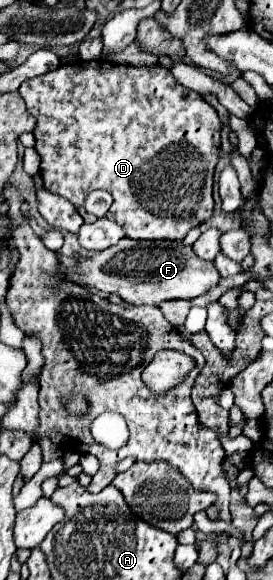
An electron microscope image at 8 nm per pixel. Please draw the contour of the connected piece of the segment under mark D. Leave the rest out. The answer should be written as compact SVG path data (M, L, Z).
M95 60L95 62L75 62L75 64L61 64L59 68L51 70L49 74L35 76L19 88L27 112L37 120L37 126L33 130L35 134L35 150L41 156L41 178L43 186L63 198L69 198L69 202L75 204L77 212L83 216L85 222L93 222L95 216L87 214L83 208L83 202L91 190L107 190L113 196L113 204L109 210L109 216L125 230L125 236L131 240L183 240L187 232L195 226L201 226L213 216L213 170L217 166L219 158L219 146L221 146L221 120L213 106L209 106L197 92L181 86L175 82L173 74L163 66L129 66L129 64L113 64L107 60Z

